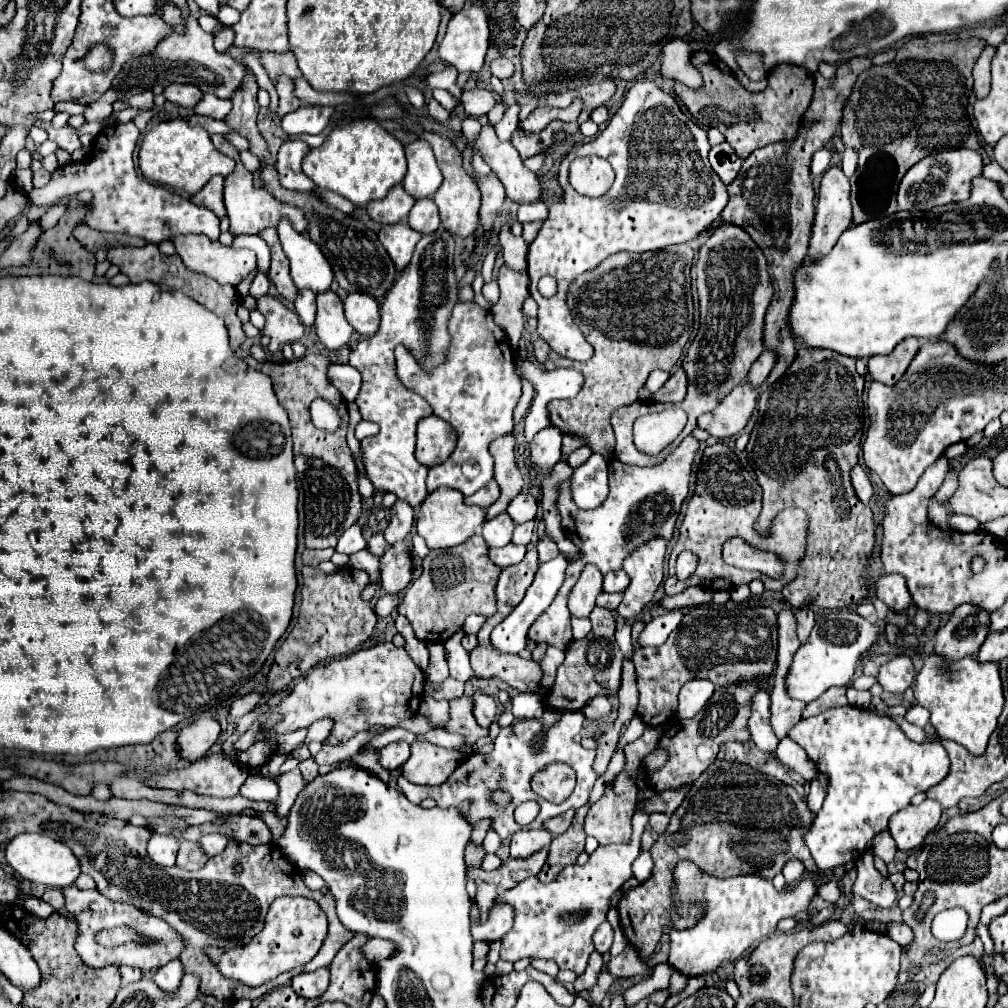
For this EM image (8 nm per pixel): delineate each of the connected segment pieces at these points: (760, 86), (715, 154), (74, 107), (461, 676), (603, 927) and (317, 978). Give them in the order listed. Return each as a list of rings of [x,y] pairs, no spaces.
[[[738,72],[738,80],[740,80],[740,82],[744,84],[744,88],[750,90],[750,92],[762,92],[762,90],[766,88],[766,84],[768,84],[766,78],[760,80],[760,82],[750,82],[750,80],[744,76],[744,72]]]
[[[722,142],[718,146],[712,146],[712,150],[710,150],[710,164],[712,164],[714,172],[720,176],[720,180],[724,184],[732,184],[732,180],[740,172],[742,160],[736,156],[736,152],[732,150],[730,144]]]
[[[74,101],[58,102],[54,106],[55,112],[68,112],[70,115],[83,114],[85,105]]]
[[[460,629],[456,634],[444,642],[444,648],[448,652],[448,668],[450,676],[460,682],[468,682],[474,678],[474,670],[469,663],[469,652],[462,648],[461,640],[465,632]]]
[[[602,922],[602,924],[598,926],[598,930],[594,932],[594,946],[596,946],[596,950],[598,950],[600,954],[604,954],[604,952],[610,950],[612,934],[614,934],[614,932],[612,932],[610,922]]]
[[[318,968],[318,970],[314,970],[314,972],[296,974],[296,976],[292,978],[292,988],[296,988],[296,992],[302,994],[304,998],[314,1000],[314,998],[322,996],[322,992],[326,992],[328,980],[330,980],[328,968]]]

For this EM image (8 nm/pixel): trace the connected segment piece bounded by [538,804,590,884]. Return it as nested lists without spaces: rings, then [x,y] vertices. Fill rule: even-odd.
[[[590,804],[578,808],[576,816],[572,820],[572,826],[564,834],[554,836],[554,840],[550,844],[548,860],[542,868],[542,872],[538,874],[540,882],[544,882],[544,884],[552,882],[562,872],[562,868],[574,864],[576,858],[580,856],[580,852],[584,852],[584,840],[586,840],[584,818],[586,818],[588,810],[590,810]]]

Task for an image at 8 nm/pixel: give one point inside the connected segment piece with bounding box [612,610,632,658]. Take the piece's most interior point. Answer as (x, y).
(622, 629)

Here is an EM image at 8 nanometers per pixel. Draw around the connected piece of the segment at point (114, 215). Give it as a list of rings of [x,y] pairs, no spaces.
[[[134,122],[102,128],[94,138],[90,156],[84,162],[70,162],[54,170],[52,180],[46,184],[46,188],[30,192],[30,202],[52,206],[62,200],[62,190],[90,190],[94,194],[94,200],[86,224],[98,232],[140,236],[152,244],[160,244],[178,234],[204,234],[210,240],[218,240],[220,220],[212,210],[194,206],[188,198],[172,194],[170,190],[154,186],[146,182],[146,178],[138,176],[132,162],[138,136],[140,130]]]

